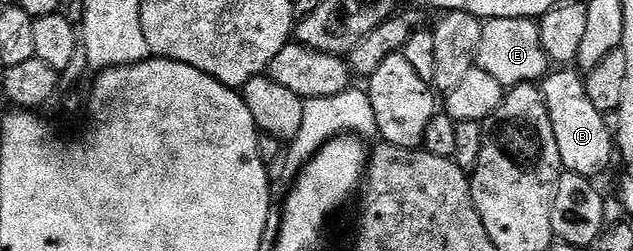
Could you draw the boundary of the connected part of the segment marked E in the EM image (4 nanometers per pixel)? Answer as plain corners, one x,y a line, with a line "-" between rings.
489,17
482,24
482,43
478,43
475,68
486,71
493,79
498,79
502,87
536,83
550,73
550,58
543,49
540,26
530,17

